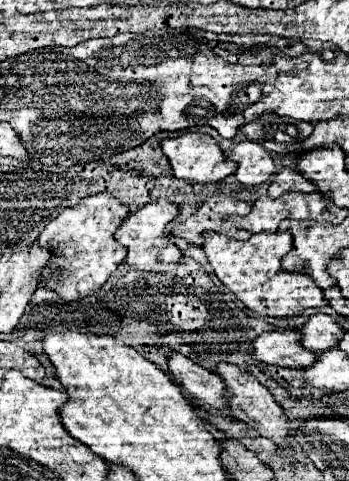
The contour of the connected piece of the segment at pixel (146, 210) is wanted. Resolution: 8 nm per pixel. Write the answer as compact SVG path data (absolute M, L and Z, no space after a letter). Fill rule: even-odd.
M157 200L157 202L151 202L147 206L143 206L141 210L137 210L135 214L127 216L123 220L123 224L117 228L115 232L115 240L119 244L123 244L129 254L125 258L125 262L129 266L133 266L135 270L141 270L141 272L171 272L175 270L175 266L179 264L179 260L183 258L181 250L167 238L165 234L165 226L179 214L177 206L167 202L167 200Z

